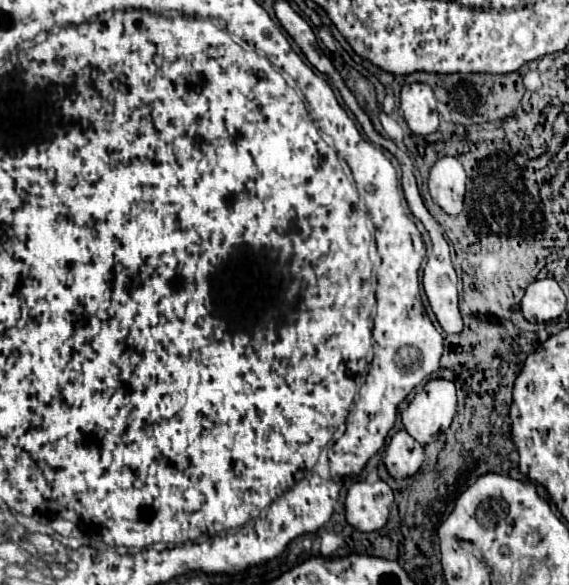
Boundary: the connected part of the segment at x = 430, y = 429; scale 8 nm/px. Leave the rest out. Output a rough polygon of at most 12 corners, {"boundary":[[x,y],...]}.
{"boundary":[[429,380],[401,412],[405,430],[429,444],[457,408],[455,384]]}

